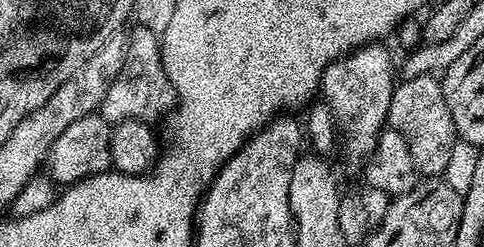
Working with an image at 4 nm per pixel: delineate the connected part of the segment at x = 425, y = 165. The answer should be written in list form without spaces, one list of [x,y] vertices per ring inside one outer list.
[[[437,75],[402,80],[390,99],[388,124],[396,129],[404,142],[408,142],[408,151],[412,153],[412,162],[416,162],[419,177],[438,178],[443,175],[452,155],[456,133]]]

